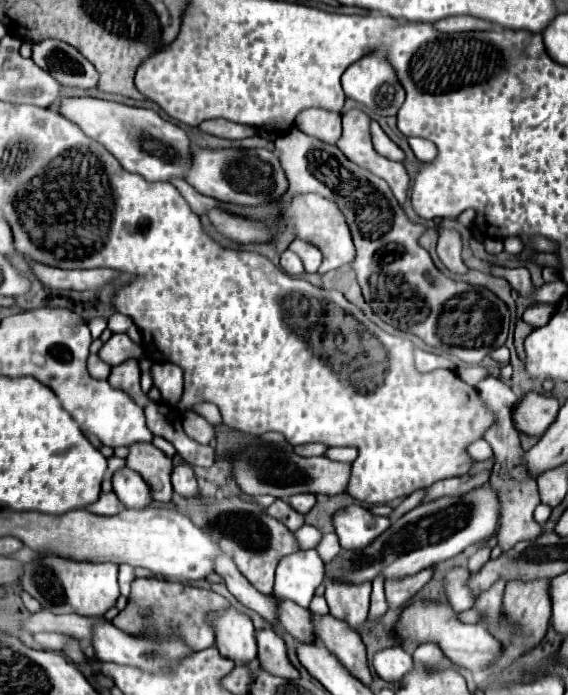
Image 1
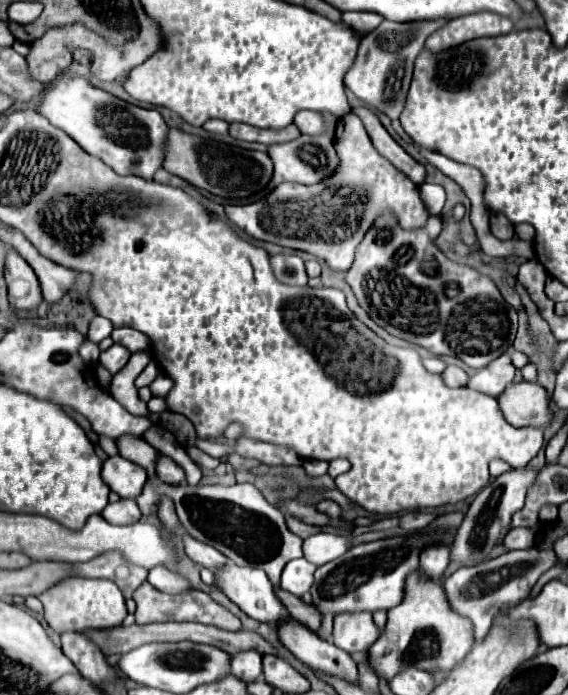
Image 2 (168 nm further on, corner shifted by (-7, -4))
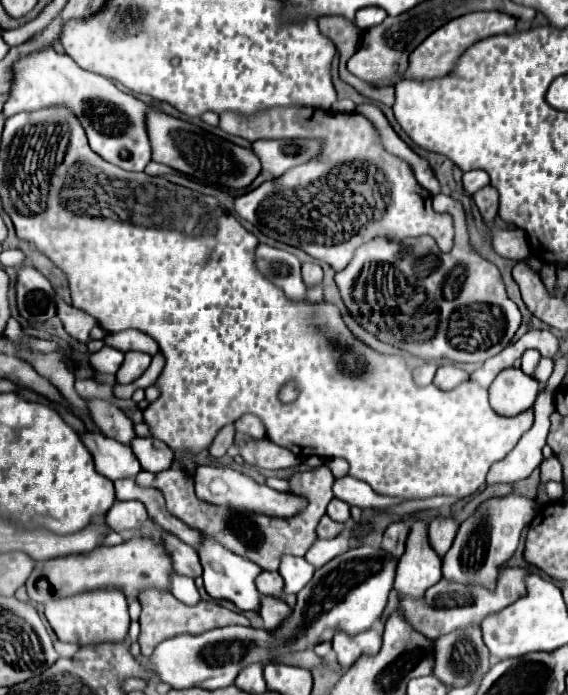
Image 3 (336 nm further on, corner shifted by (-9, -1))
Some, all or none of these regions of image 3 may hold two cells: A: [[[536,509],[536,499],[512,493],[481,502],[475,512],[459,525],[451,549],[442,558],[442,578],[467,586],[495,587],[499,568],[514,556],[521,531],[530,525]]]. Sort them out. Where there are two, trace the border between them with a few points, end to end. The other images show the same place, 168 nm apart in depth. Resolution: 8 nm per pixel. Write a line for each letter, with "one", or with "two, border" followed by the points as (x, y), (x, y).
A: one

